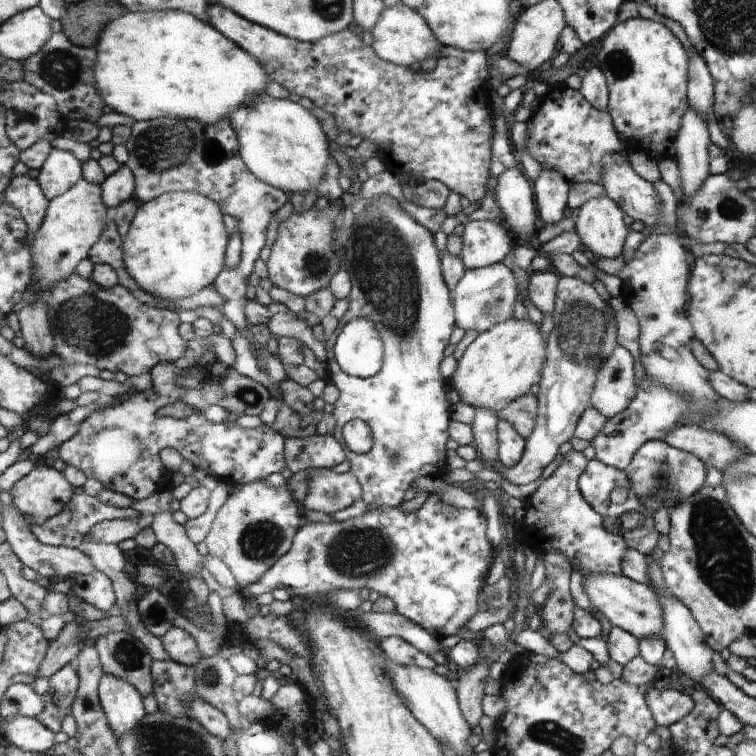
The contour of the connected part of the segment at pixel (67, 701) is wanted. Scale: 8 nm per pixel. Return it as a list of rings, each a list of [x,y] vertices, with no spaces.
[[[68,664],[50,679],[50,687],[44,694],[44,712],[38,716],[38,720],[55,733],[64,728],[64,720],[72,716],[74,702],[78,698],[81,684],[78,665]]]

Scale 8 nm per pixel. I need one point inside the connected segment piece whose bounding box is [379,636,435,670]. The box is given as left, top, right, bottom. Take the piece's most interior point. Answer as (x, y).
(399, 650)

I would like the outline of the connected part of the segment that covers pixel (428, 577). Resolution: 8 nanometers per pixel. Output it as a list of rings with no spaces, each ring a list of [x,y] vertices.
[[[429,494],[416,511],[406,512],[402,506],[372,504],[372,508],[352,520],[330,524],[307,522],[293,541],[293,546],[260,581],[241,590],[242,595],[259,596],[276,588],[285,588],[291,596],[305,598],[326,596],[336,590],[366,588],[387,596],[395,604],[395,612],[415,622],[439,640],[464,633],[465,626],[478,610],[478,594],[492,566],[492,544],[486,538],[486,516],[478,508],[454,508],[438,494]]]

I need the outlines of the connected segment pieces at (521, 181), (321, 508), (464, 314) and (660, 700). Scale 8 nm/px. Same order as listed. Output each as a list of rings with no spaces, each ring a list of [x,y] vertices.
[[[512,166],[497,177],[495,199],[504,214],[504,221],[519,243],[529,241],[539,229],[534,193],[530,180]]]
[[[310,468],[308,494],[302,505],[308,510],[327,515],[348,509],[362,498],[361,483],[352,472],[337,473],[332,469]]]
[[[494,263],[494,266],[465,270],[464,276],[455,284],[453,306],[457,308],[457,322],[462,330],[476,330],[478,334],[490,330],[492,326],[514,318],[515,301],[519,292],[514,280],[513,270],[506,264]]]
[[[654,686],[645,687],[646,699],[658,726],[670,726],[690,714],[694,705],[693,698],[675,689],[656,690]]]

